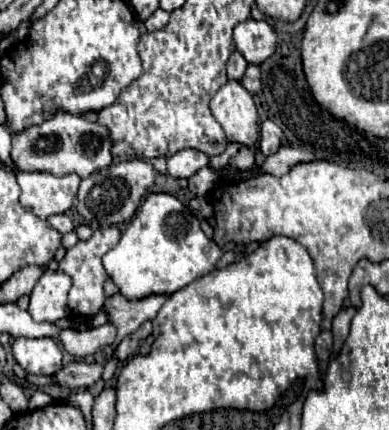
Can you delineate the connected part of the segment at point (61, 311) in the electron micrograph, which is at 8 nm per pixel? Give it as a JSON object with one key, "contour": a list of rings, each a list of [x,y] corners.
{"contour":[[[43,272],[39,282],[35,284],[33,292],[29,294],[29,314],[37,322],[57,322],[71,314],[67,306],[67,292],[69,292],[69,276],[61,272]]]}

